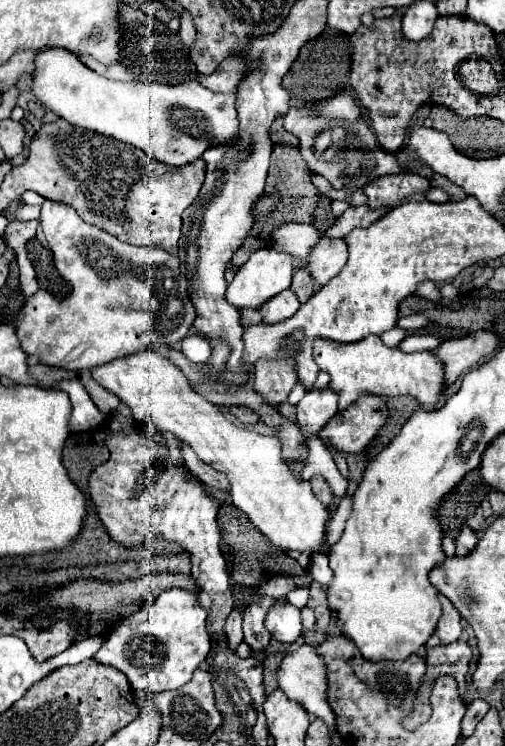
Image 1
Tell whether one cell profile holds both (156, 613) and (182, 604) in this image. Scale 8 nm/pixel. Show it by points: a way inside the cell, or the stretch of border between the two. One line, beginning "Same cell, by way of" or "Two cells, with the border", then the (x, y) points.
Same cell, by way of (174, 614)

